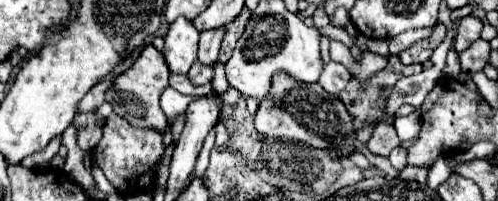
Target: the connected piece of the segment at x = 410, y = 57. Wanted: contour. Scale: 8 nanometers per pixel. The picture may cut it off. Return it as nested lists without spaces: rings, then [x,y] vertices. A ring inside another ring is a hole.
[[[437,23],[431,31],[431,35],[427,39],[421,39],[417,43],[413,43],[411,47],[407,47],[405,51],[401,51],[397,57],[401,59],[401,63],[411,65],[411,63],[425,63],[431,53],[439,47],[439,43],[445,39],[445,25]]]

